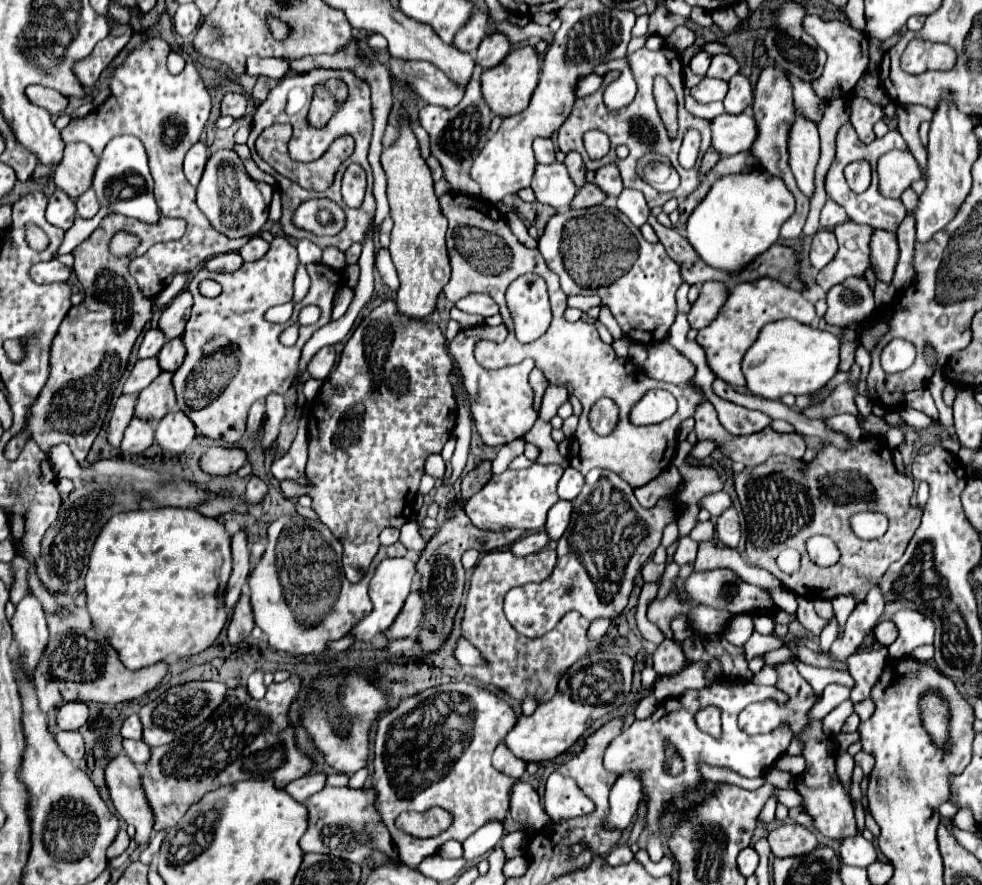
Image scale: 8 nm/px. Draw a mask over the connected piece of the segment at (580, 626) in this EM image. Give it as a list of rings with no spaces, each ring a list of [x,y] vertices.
[[[495,549],[481,557],[471,577],[471,587],[469,587],[469,595],[465,603],[463,637],[483,653],[483,657],[489,661],[489,667],[481,671],[477,671],[477,667],[463,667],[463,671],[475,679],[479,677],[483,683],[497,685],[499,689],[507,691],[511,697],[519,701],[523,701],[525,697],[537,697],[539,703],[551,699],[555,693],[549,693],[549,689],[557,687],[559,677],[581,655],[585,655],[587,651],[597,651],[599,647],[605,647],[601,641],[587,639],[589,621],[583,619],[577,611],[569,611],[567,615],[563,615],[563,619],[555,625],[553,631],[537,639],[519,635],[511,627],[511,623],[505,619],[503,595],[517,585],[525,585],[531,581],[539,583],[541,577],[551,575],[556,563],[556,551],[551,551],[551,549],[543,549],[523,559],[515,557],[507,549]]]

